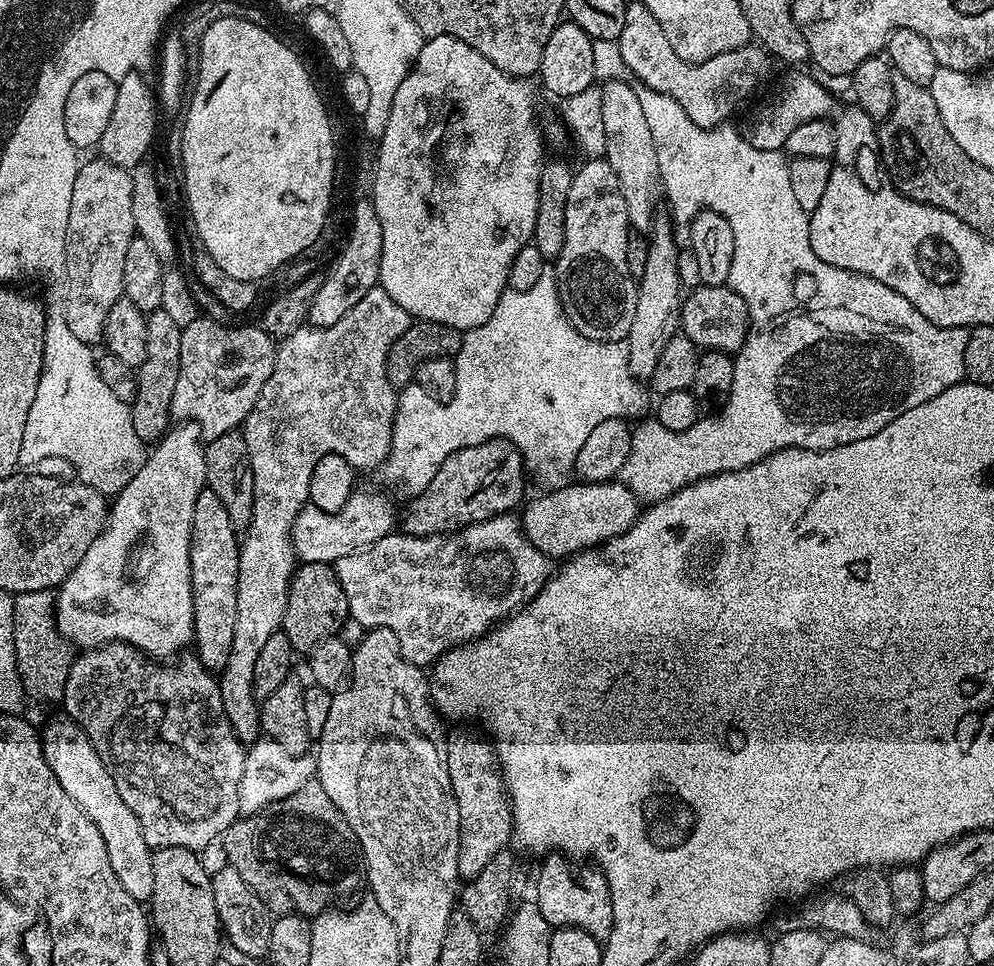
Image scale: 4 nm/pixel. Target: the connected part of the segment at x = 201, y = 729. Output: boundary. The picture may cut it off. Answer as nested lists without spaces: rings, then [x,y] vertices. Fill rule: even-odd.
[[[114,643],[101,644],[99,648],[89,648],[81,651],[71,661],[68,677],[65,680],[62,705],[66,711],[67,719],[72,720],[84,731],[86,738],[94,746],[98,758],[106,766],[108,773],[115,778],[118,786],[118,794],[126,806],[138,818],[138,826],[142,826],[142,834],[146,838],[149,849],[169,848],[178,846],[179,848],[189,848],[191,852],[199,853],[200,848],[207,844],[212,844],[223,837],[234,821],[240,816],[238,810],[238,782],[242,782],[242,770],[244,769],[244,757],[246,755],[245,745],[234,734],[230,722],[224,713],[222,706],[222,694],[217,677],[211,671],[205,670],[199,663],[184,664],[181,668],[175,668],[172,664],[155,664],[155,659],[149,658],[145,653],[139,652],[137,648],[131,648],[128,644]]]

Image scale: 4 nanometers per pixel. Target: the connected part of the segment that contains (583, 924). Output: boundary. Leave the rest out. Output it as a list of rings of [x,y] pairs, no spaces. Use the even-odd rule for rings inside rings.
[[[562,852],[547,853],[541,860],[544,861],[536,872],[534,901],[550,928],[581,928],[601,942],[613,939],[616,911],[610,898],[610,886],[599,867]]]

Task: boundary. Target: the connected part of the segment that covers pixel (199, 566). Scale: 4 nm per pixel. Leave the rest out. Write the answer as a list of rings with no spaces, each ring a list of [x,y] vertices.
[[[207,486],[198,494],[192,518],[192,537],[189,546],[190,578],[194,598],[194,630],[192,638],[195,659],[205,669],[222,670],[230,658],[230,646],[234,642],[234,618],[238,606],[238,558],[240,544],[230,516],[222,510],[222,502]]]

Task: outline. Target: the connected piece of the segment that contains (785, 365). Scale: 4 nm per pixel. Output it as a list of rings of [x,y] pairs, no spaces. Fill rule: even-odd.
[[[724,126],[720,127],[720,140],[716,140],[716,128],[712,128],[712,136],[700,136],[699,129],[696,136],[688,136],[688,140],[692,140],[692,148],[688,148],[688,156],[676,156],[676,160],[680,160],[680,168],[684,168],[684,176],[688,176],[688,180],[676,180],[676,188],[679,191],[678,193],[668,194],[666,200],[672,203],[673,214],[678,219],[684,220],[683,222],[690,222],[697,212],[704,209],[721,212],[730,222],[730,230],[734,230],[734,262],[730,262],[730,278],[727,287],[732,288],[748,304],[748,334],[744,338],[744,344],[740,347],[740,351],[735,353],[732,362],[734,366],[734,386],[730,390],[728,399],[719,405],[717,412],[720,413],[717,416],[708,416],[706,418],[704,416],[698,419],[696,424],[690,426],[689,429],[681,432],[668,430],[657,419],[649,418],[640,429],[637,427],[633,431],[630,454],[622,466],[618,480],[619,483],[624,484],[635,494],[637,501],[655,502],[665,500],[667,496],[673,496],[678,490],[682,490],[687,484],[692,484],[696,480],[701,480],[707,476],[717,476],[720,472],[742,470],[746,466],[756,464],[772,452],[777,452],[783,448],[809,448],[815,452],[821,452],[827,448],[846,446],[850,442],[870,438],[870,434],[878,434],[878,430],[882,430],[882,426],[894,422],[894,418],[898,418],[898,414],[906,414],[906,410],[914,410],[914,406],[922,406],[922,402],[930,402],[930,398],[938,398],[938,394],[942,394],[942,390],[950,390],[950,386],[961,383],[965,379],[964,363],[966,362],[968,328],[943,328],[938,326],[934,322],[922,318],[922,314],[918,314],[918,310],[914,310],[914,306],[910,306],[910,302],[906,302],[906,298],[902,298],[902,294],[890,290],[890,286],[886,286],[869,276],[863,276],[850,270],[842,270],[838,266],[822,262],[822,258],[818,258],[818,254],[814,254],[814,250],[810,246],[809,213],[804,212],[802,206],[798,206],[794,189],[790,186],[790,174],[788,173],[786,156],[783,151],[758,150],[754,146],[750,146],[747,139],[744,139],[740,143],[740,156],[735,160],[732,152],[724,152]],[[818,284],[826,284],[824,290],[828,290],[828,284],[834,284],[834,292],[838,292],[838,306],[842,306],[842,324],[838,324],[838,330],[832,330],[832,334],[828,330],[824,330],[824,328],[814,332],[812,330],[814,324],[794,324],[792,318],[778,318],[778,316],[786,316],[786,314],[780,314],[780,312],[792,310],[792,306],[784,306],[786,298],[798,298],[798,300],[810,302],[810,304],[818,302],[818,300],[812,300],[816,296],[816,292],[818,292]]]

